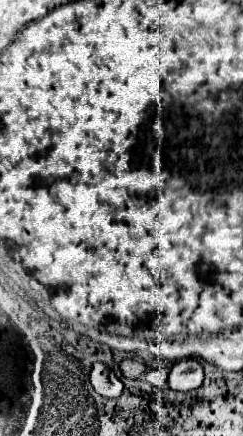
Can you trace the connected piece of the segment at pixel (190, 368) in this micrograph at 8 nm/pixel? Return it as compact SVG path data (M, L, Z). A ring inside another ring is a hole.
M184 359L172 365L168 375L168 387L172 391L192 391L202 385L204 371L196 359Z

